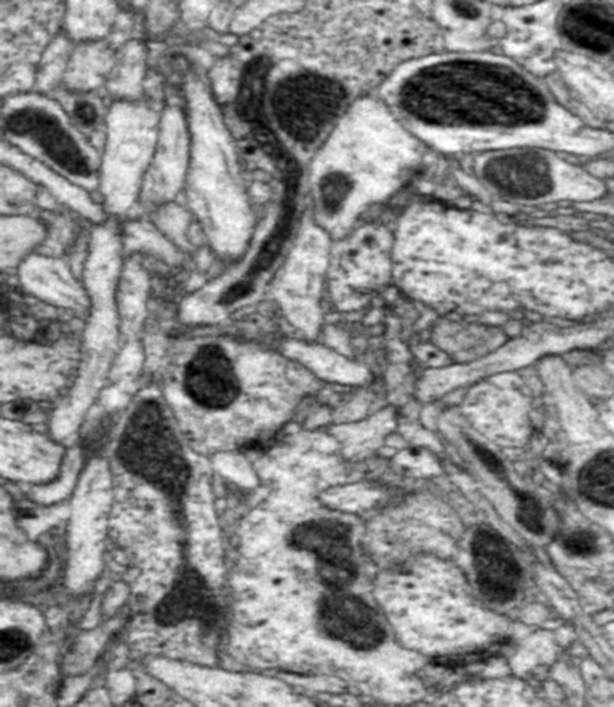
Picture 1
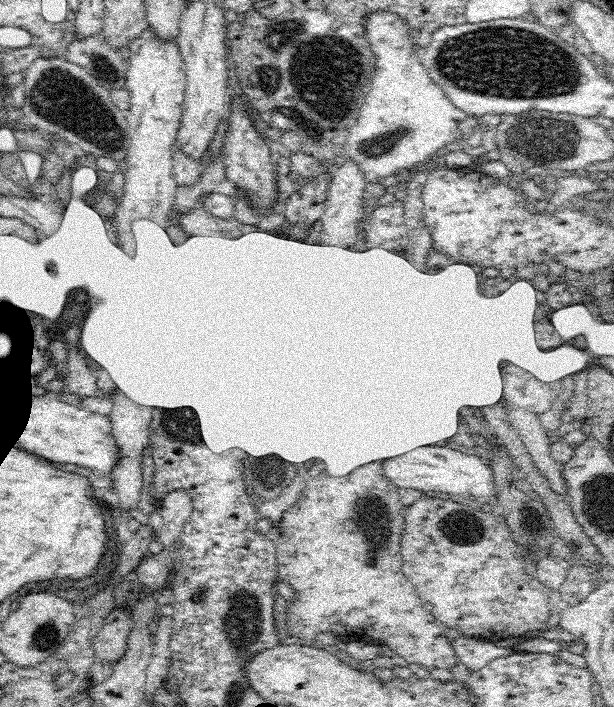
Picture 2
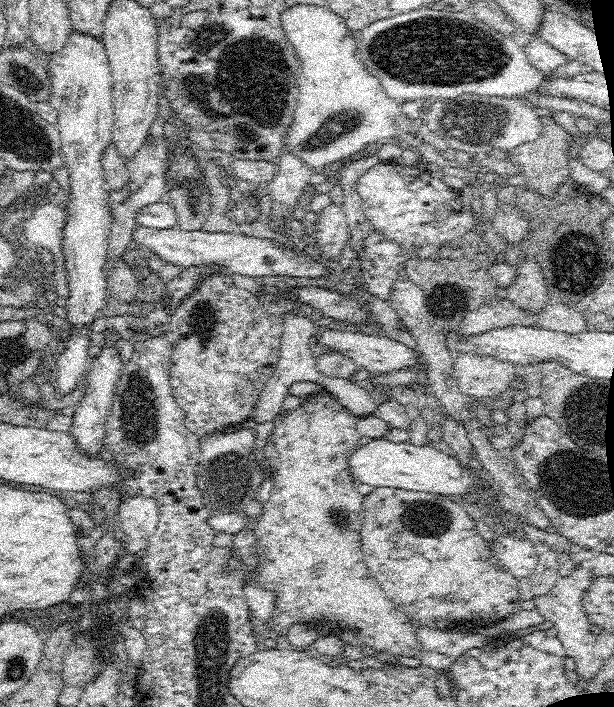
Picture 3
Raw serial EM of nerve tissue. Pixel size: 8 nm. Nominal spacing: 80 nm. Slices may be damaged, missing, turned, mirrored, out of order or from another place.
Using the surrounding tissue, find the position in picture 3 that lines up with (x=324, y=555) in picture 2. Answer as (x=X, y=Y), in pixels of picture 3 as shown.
(x=282, y=554)

